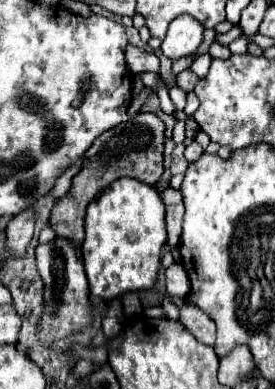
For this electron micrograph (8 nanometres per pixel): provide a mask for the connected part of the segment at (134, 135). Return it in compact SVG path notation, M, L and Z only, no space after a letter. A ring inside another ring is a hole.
M139 112L135 118L129 118L125 124L115 126L115 130L103 132L91 148L83 156L83 166L81 170L73 176L73 184L67 196L63 196L51 210L51 220L49 226L53 232L61 238L67 238L75 248L81 246L85 234L83 234L83 220L85 220L85 210L89 202L103 192L111 182L117 178L135 178L141 180L149 186L155 186L159 178L165 172L165 160L163 160L163 136L165 124L155 116L155 114L143 114Z

